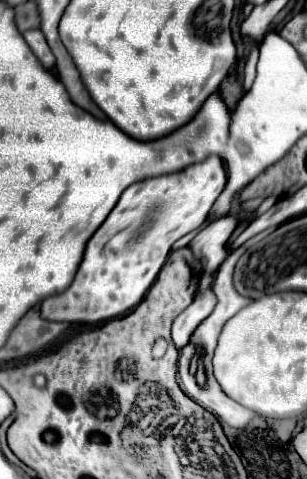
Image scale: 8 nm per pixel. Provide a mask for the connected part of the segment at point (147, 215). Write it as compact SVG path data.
M211 155L203 163L189 165L179 173L127 187L109 217L89 239L85 257L67 291L41 301L41 317L47 321L99 323L135 309L161 271L171 245L207 219L225 183L223 161Z

